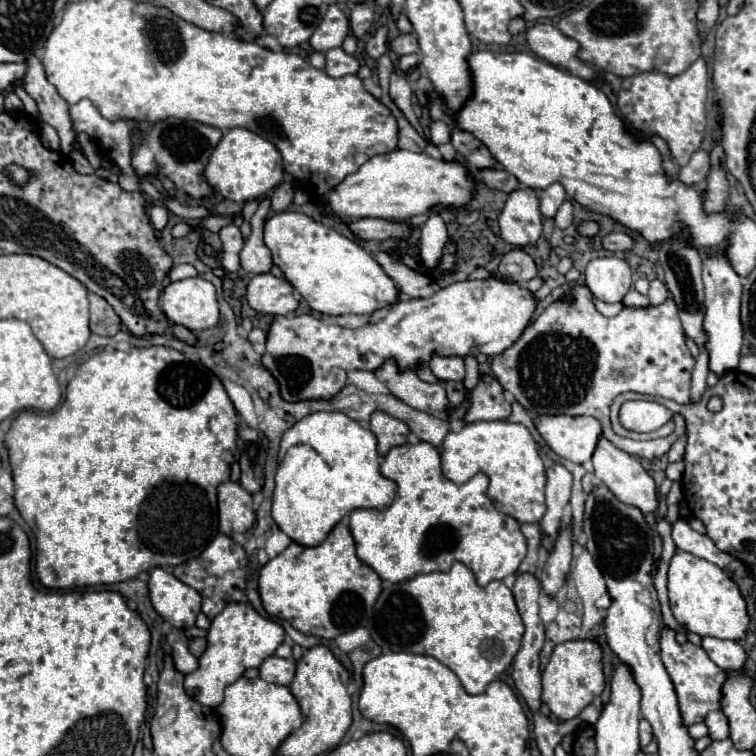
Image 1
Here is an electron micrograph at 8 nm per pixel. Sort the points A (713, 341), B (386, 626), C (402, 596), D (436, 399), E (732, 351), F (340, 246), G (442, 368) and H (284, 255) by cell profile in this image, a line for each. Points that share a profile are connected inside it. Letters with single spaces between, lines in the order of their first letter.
A E
B C
D
F H
G

